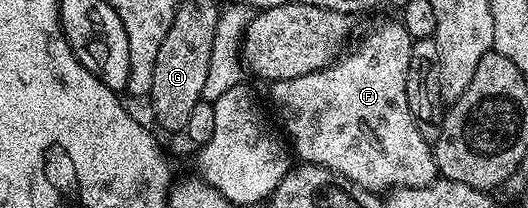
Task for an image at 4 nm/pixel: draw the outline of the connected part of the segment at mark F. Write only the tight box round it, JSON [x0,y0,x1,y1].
[268,19,438,191]

